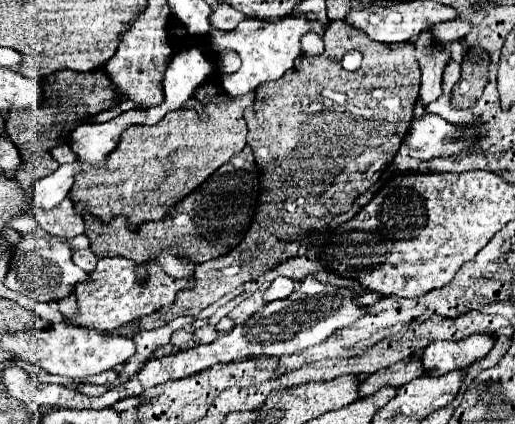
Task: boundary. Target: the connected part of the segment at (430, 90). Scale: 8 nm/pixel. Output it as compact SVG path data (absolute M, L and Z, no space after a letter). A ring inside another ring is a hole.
M425 29L415 42L415 52L421 67L419 101L423 107L427 107L441 95L441 79L443 79L445 65L449 63L449 51L437 45L431 31Z

